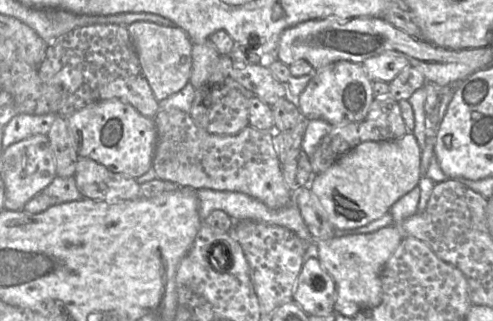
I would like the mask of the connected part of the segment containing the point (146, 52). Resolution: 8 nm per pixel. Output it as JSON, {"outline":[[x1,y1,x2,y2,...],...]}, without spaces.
{"outline":[[148,21,134,22,127,26,127,30,142,72,158,102,177,93,189,82,193,42,185,31,177,26,167,27]]}

